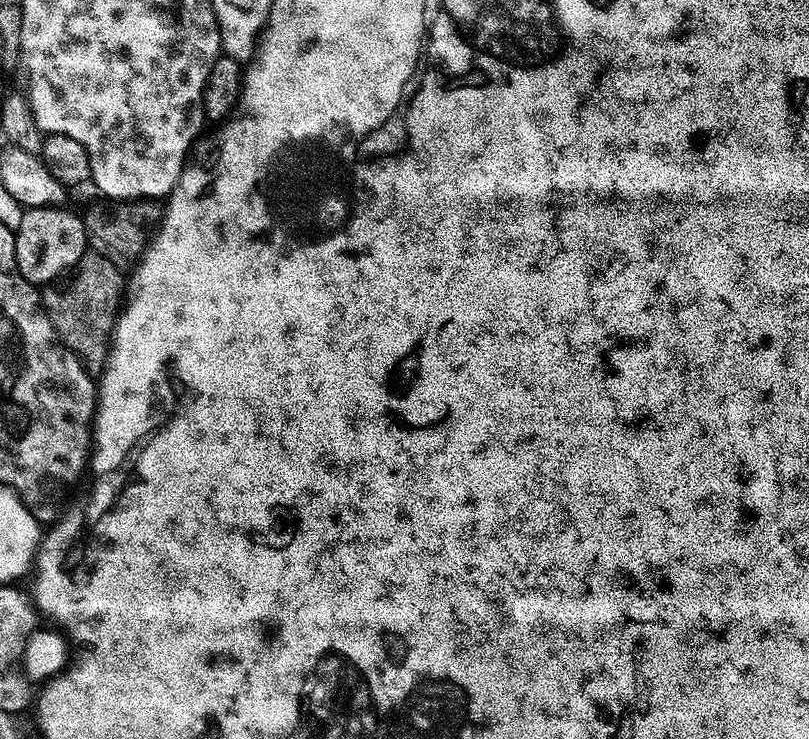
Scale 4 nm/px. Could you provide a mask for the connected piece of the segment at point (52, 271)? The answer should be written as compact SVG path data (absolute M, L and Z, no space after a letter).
M47 206L40 208L26 208L19 213L20 225L15 225L16 234L16 271L22 278L32 284L43 286L63 276L69 268L78 263L85 252L89 251L88 231L84 228L84 217L78 211L71 212L68 206Z

